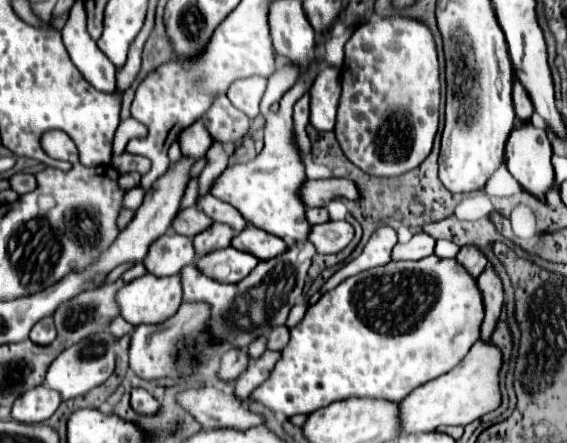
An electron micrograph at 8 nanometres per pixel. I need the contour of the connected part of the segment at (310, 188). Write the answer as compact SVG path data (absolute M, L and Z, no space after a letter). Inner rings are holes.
M331 178L331 180L307 180L301 188L301 200L307 204L307 208L313 206L327 206L335 198L347 198L357 202L359 190L353 180L345 178Z

